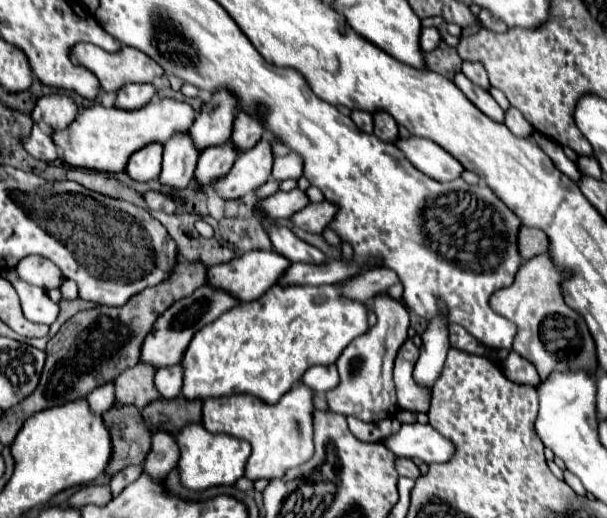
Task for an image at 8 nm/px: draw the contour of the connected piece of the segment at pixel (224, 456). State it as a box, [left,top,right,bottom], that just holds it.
[177,424,251,492]

